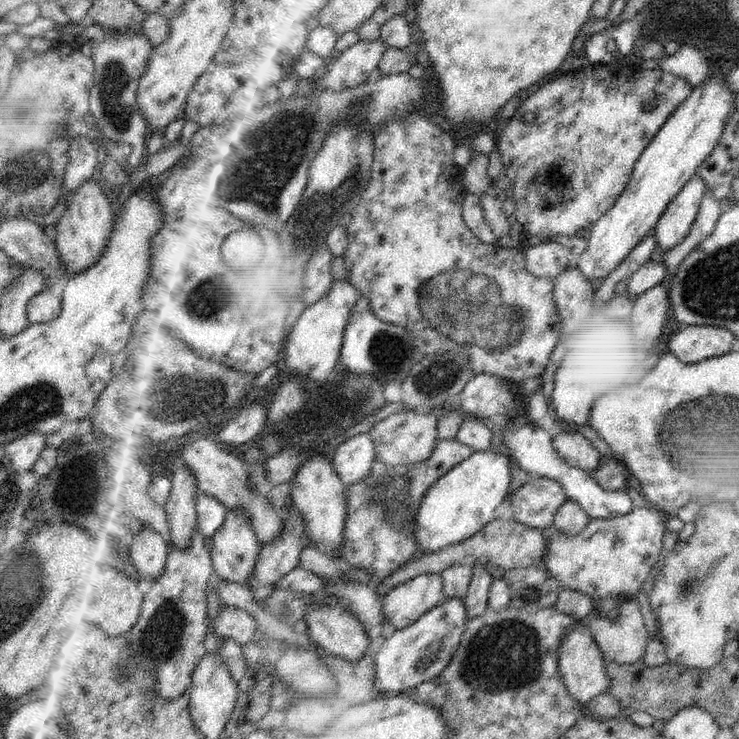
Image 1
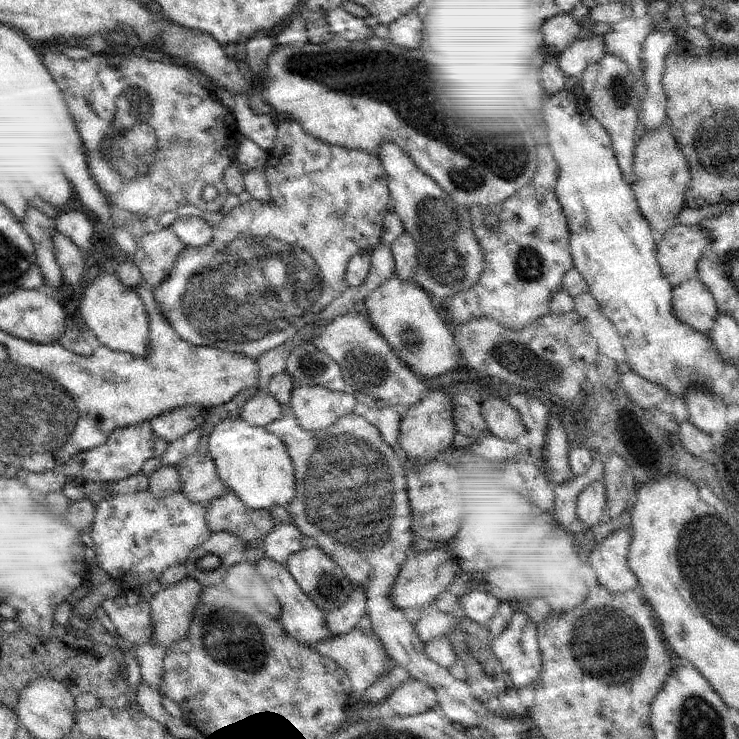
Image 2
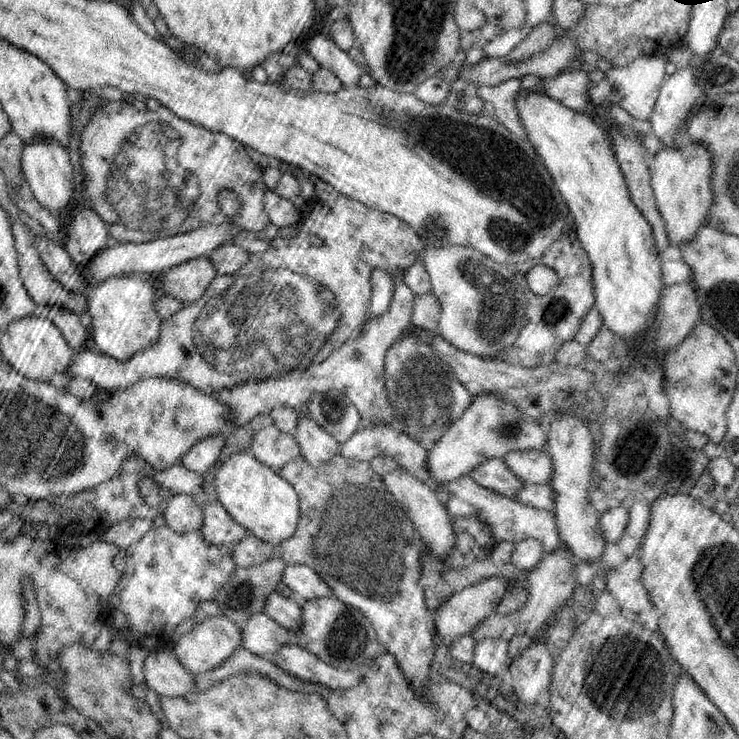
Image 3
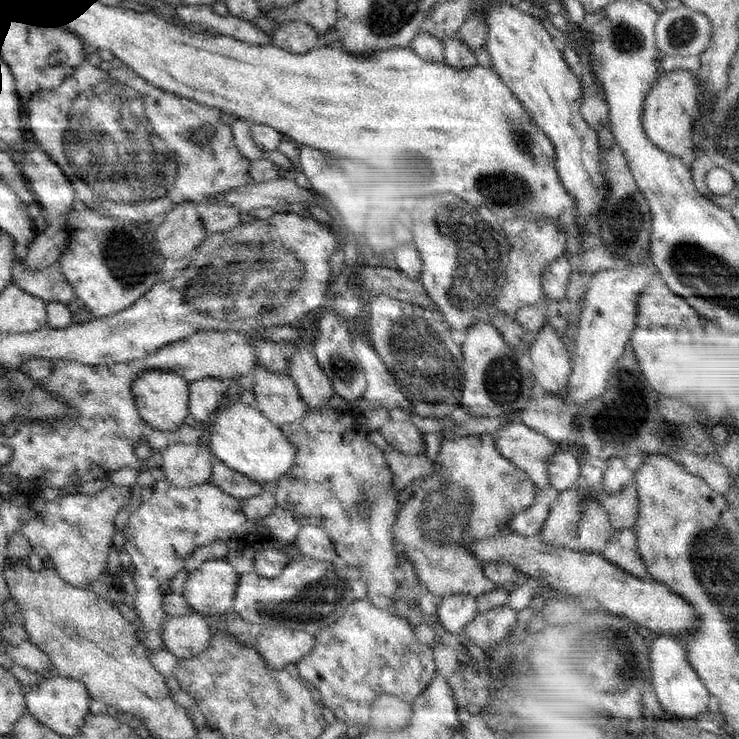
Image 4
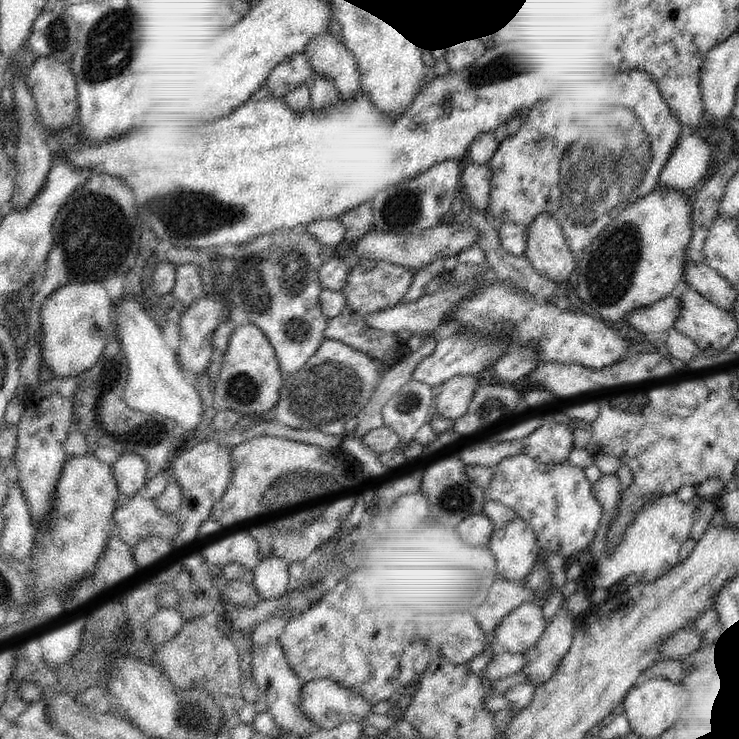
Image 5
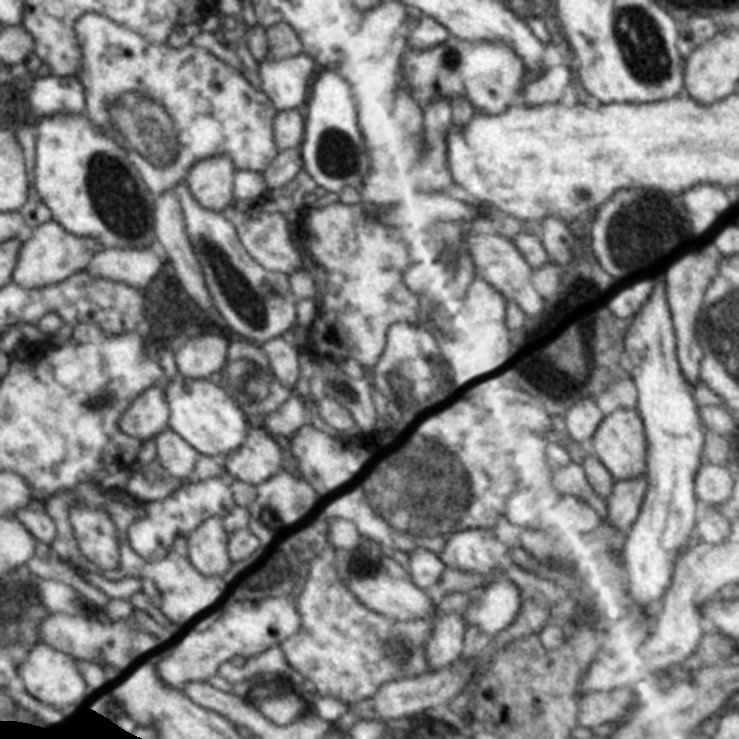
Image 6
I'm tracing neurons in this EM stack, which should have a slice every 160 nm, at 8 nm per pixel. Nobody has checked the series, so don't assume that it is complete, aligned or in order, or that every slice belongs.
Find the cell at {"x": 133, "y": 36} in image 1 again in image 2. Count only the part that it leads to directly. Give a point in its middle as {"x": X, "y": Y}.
{"x": 610, "y": 87}

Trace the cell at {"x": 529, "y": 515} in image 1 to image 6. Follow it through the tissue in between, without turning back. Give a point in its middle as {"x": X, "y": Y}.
{"x": 261, "y": 457}

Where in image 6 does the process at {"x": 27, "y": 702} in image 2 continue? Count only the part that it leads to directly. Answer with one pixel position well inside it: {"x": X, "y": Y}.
{"x": 49, "y": 675}

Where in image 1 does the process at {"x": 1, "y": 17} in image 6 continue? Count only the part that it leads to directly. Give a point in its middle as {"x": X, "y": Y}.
{"x": 675, "y": 222}

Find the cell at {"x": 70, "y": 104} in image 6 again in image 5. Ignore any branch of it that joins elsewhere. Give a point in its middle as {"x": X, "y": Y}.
{"x": 686, "y": 164}

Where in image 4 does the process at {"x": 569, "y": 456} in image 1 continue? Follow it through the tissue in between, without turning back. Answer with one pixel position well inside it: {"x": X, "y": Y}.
{"x": 205, "y": 394}

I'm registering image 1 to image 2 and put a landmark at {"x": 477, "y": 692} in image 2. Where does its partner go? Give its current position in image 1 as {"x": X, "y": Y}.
{"x": 256, "y": 719}

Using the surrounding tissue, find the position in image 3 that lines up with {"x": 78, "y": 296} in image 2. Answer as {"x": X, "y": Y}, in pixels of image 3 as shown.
{"x": 91, "y": 332}

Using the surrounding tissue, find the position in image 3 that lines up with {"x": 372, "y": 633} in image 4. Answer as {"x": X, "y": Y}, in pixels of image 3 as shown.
{"x": 403, "y": 680}

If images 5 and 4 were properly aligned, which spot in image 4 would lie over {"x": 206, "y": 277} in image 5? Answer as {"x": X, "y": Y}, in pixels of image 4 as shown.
{"x": 527, "y": 262}

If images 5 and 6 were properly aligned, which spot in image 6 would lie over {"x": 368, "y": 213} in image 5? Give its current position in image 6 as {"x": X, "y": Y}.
{"x": 389, "y": 177}

